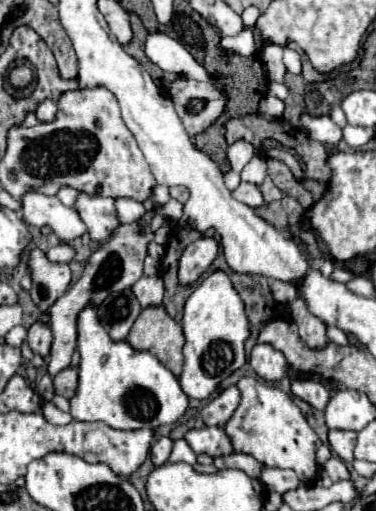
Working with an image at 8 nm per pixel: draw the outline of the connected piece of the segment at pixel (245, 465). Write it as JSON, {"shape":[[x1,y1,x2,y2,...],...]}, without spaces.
{"shape":[[233,453,229,457,217,457,215,459,215,467,217,469,241,469,245,473,249,473,249,477,259,477,263,465,245,453]]}

